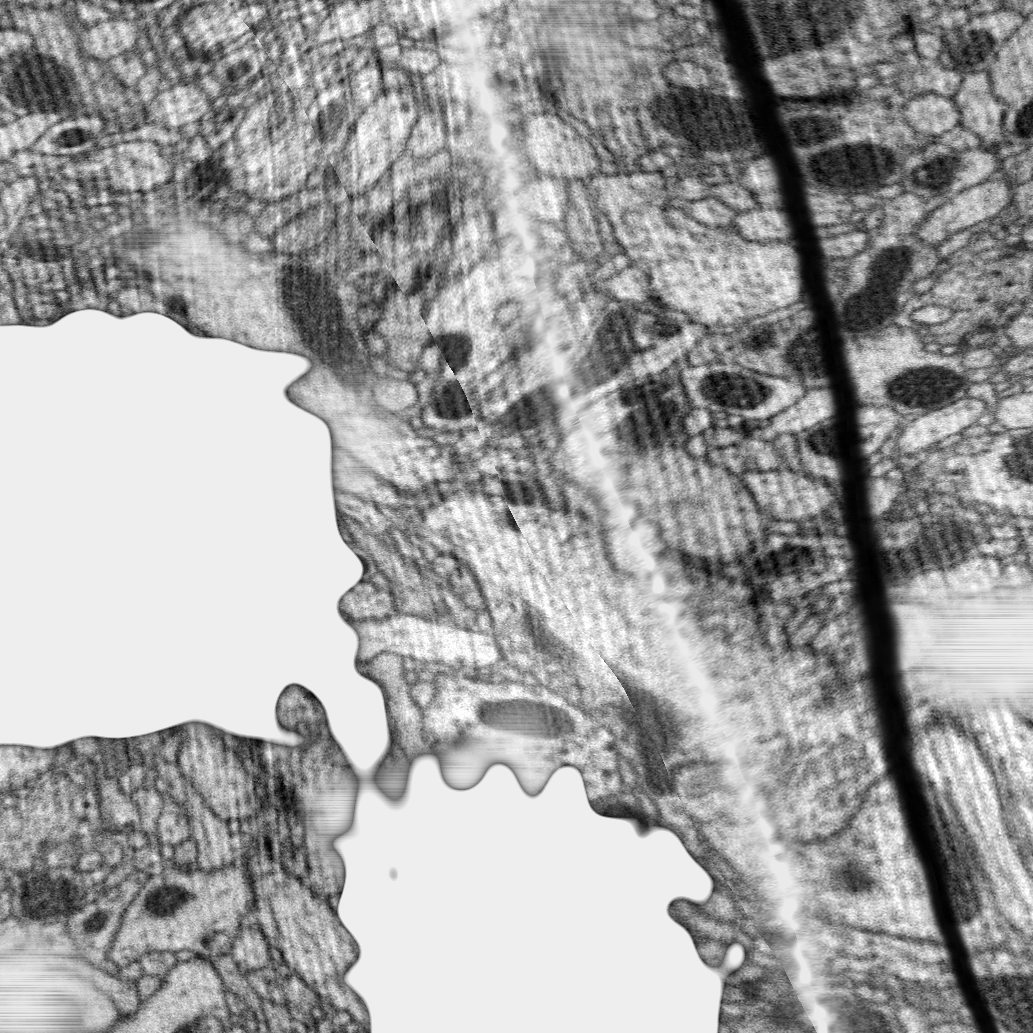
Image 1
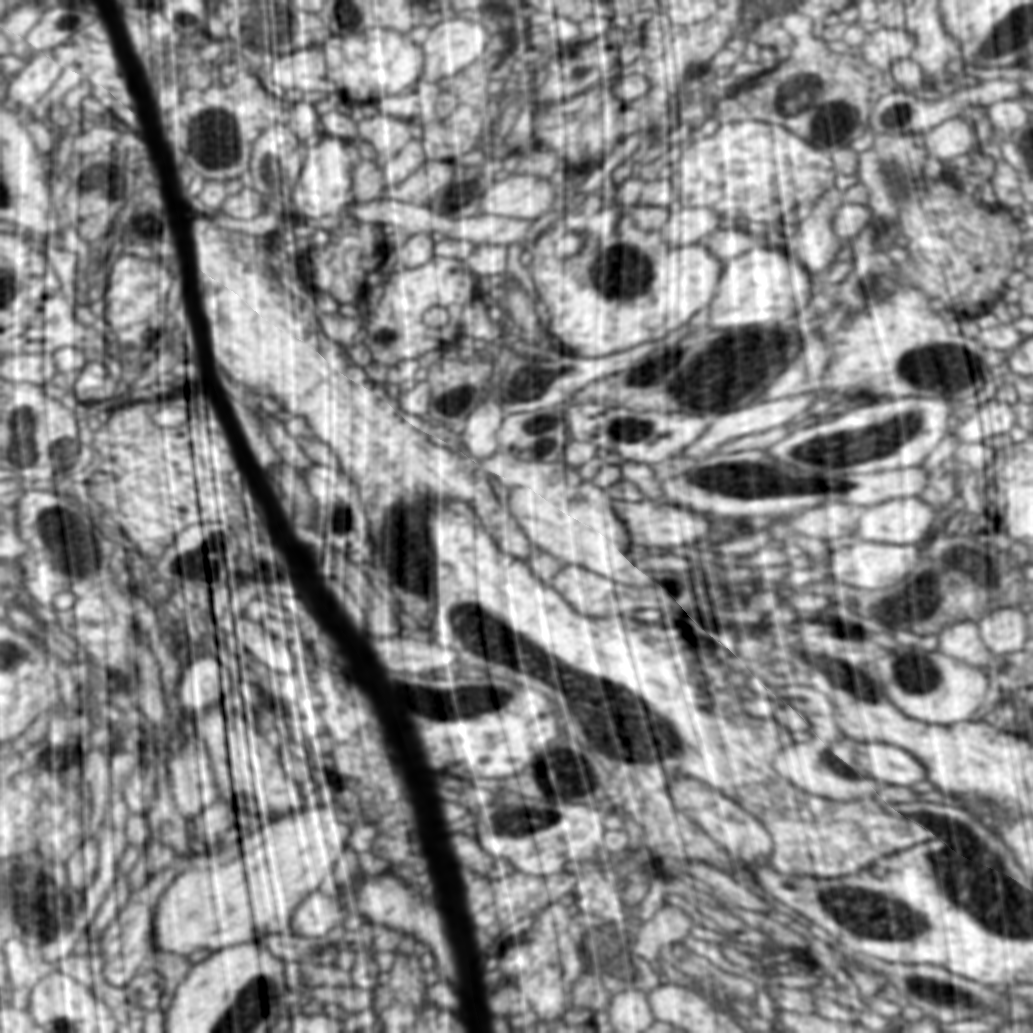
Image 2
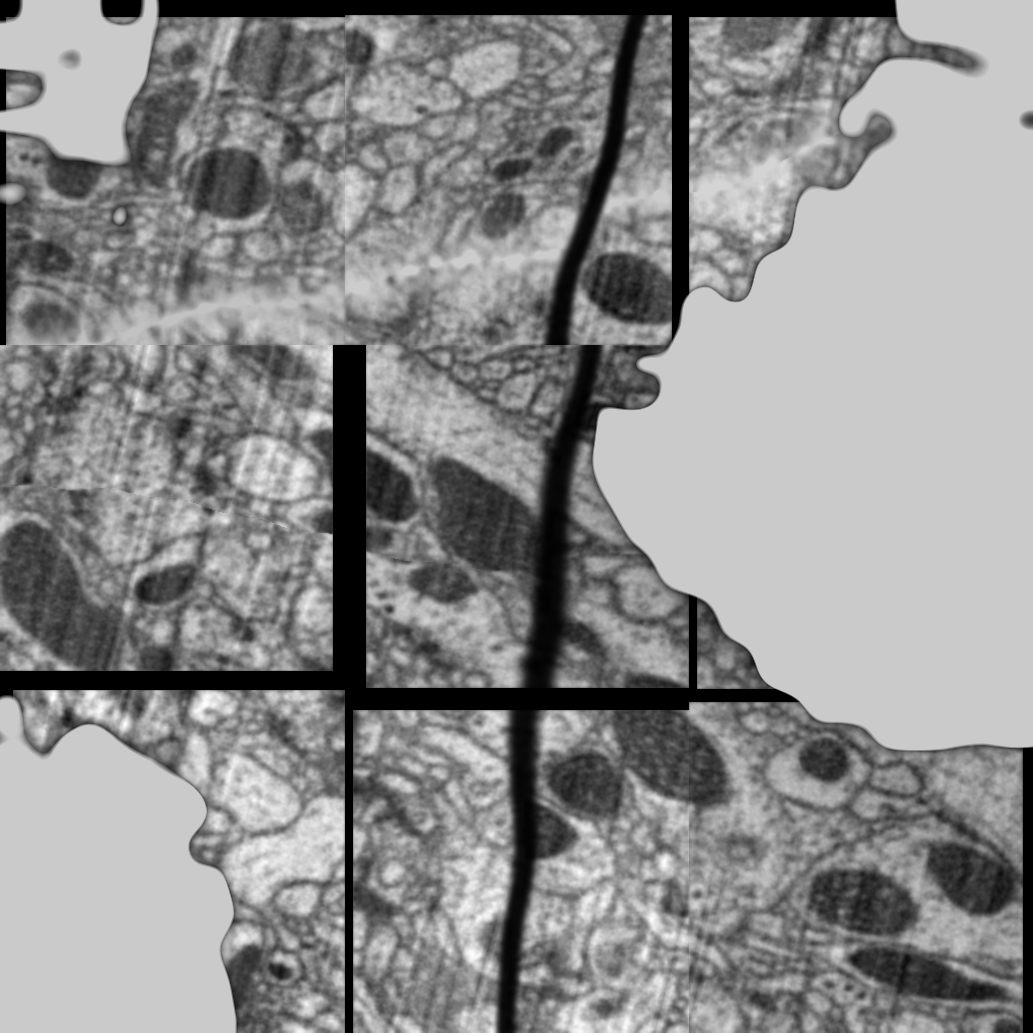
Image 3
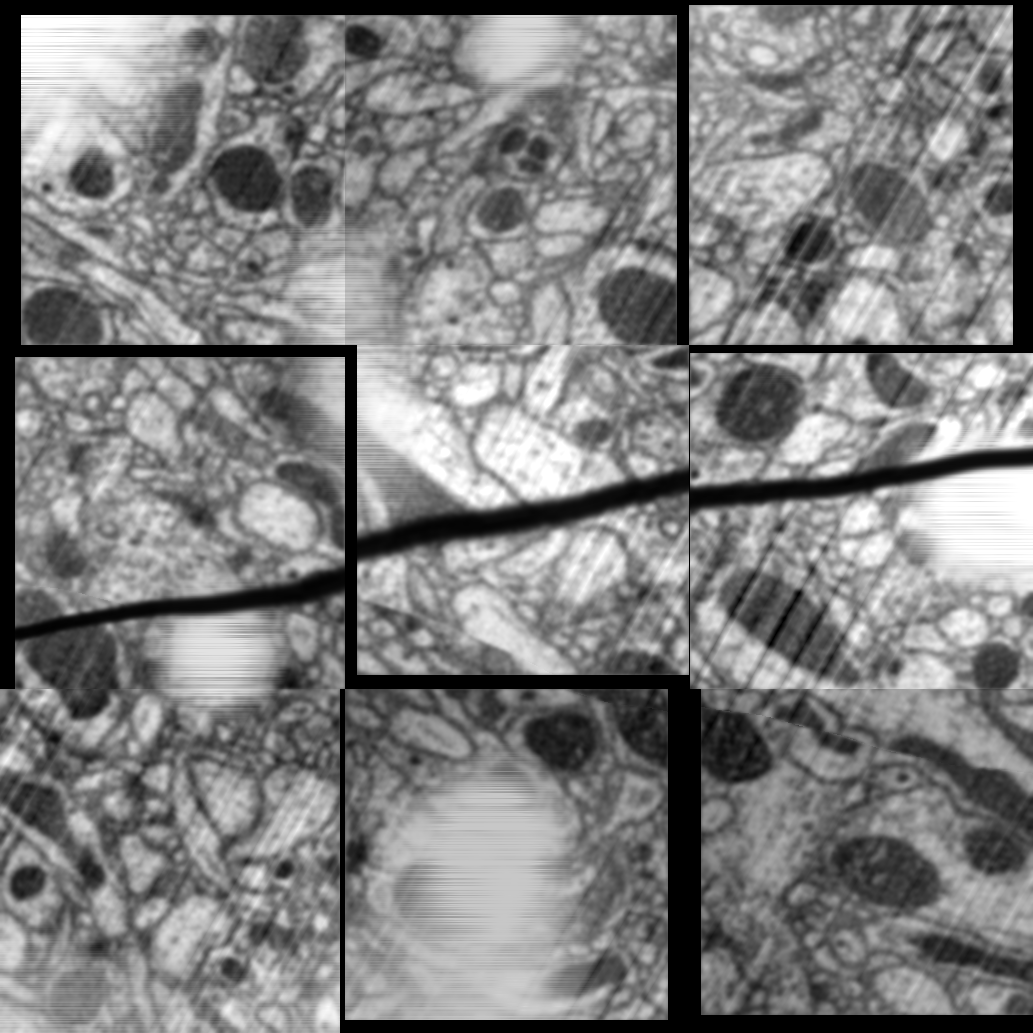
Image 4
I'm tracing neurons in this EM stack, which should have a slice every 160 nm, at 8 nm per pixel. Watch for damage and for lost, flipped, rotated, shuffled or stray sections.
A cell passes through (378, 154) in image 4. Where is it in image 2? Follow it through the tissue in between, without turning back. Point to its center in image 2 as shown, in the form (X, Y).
(325, 184)

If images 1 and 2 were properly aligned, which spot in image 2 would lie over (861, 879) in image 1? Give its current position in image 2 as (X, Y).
(880, 919)

